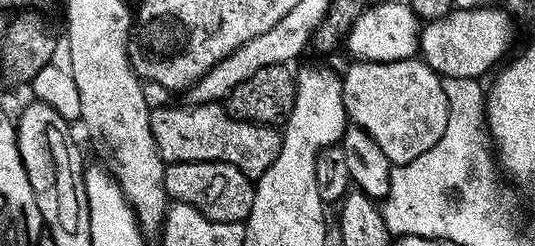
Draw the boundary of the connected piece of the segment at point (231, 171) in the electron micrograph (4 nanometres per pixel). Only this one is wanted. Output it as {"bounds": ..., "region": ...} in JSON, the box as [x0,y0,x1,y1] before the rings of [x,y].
{"bounds":[164,161,253,222],"region":[[[177,161],[164,166],[164,190],[173,202],[189,204],[214,221],[243,222],[252,210],[253,182],[230,161]]]}

